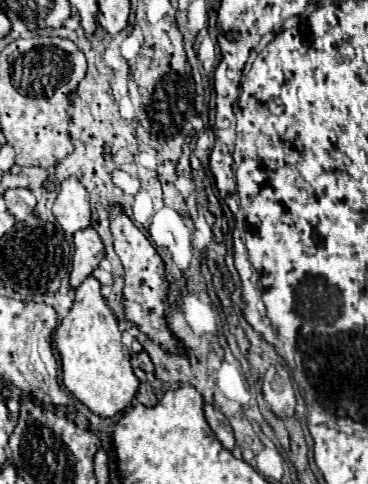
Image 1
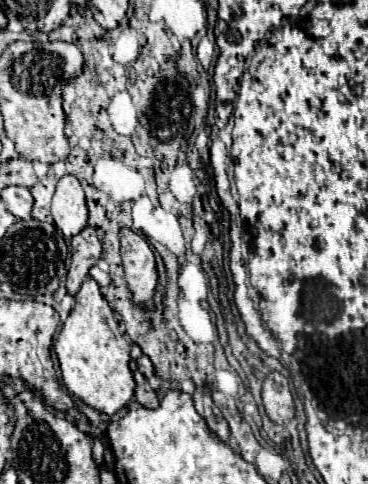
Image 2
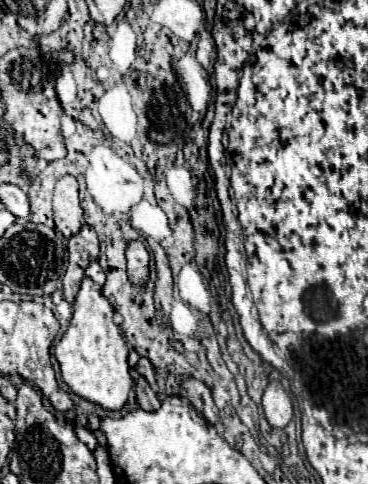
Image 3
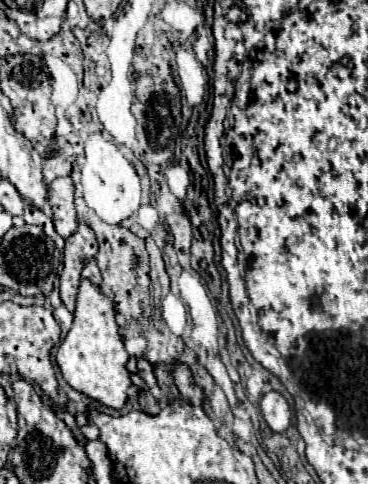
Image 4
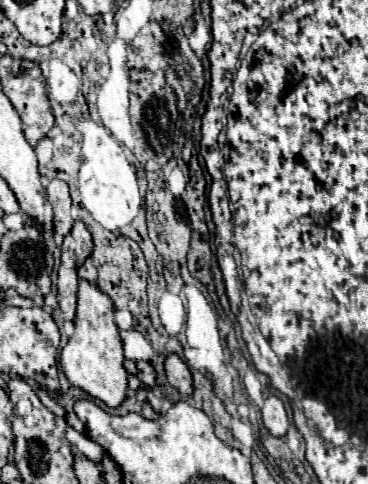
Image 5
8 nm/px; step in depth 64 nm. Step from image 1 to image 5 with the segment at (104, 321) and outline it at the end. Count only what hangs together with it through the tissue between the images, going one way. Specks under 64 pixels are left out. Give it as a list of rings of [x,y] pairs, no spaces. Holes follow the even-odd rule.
[[[80,280],[78,288],[78,310],[74,318],[74,334],[60,352],[60,368],[66,374],[68,382],[76,388],[82,388],[92,398],[102,400],[110,408],[118,408],[128,390],[128,372],[124,370],[124,350],[118,336],[118,326],[114,322],[114,304],[96,284]]]

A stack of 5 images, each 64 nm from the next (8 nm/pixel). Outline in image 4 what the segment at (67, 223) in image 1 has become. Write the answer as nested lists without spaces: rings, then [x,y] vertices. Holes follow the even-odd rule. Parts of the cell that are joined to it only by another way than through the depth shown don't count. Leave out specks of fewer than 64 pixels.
[[[70,176],[56,178],[52,182],[50,206],[54,210],[54,226],[62,238],[68,238],[78,228],[76,206],[74,206],[74,182]]]

